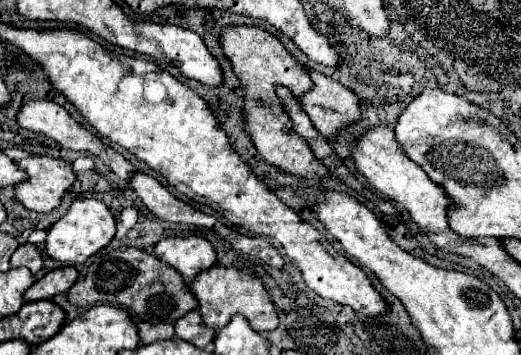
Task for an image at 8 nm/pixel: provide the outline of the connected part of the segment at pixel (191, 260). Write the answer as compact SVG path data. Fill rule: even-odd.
M176 236L160 240L154 246L154 256L176 268L186 280L198 276L216 264L216 248L200 236Z

